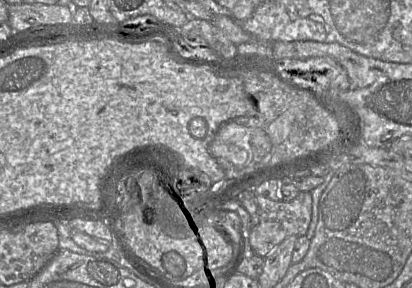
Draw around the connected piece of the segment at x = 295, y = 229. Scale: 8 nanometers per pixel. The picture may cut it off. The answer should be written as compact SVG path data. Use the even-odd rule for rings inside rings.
M300 192L291 201L275 201L263 195L256 195L256 201L259 206L259 223L250 231L250 245L255 254L266 257L289 236L306 235L312 218L311 192Z

